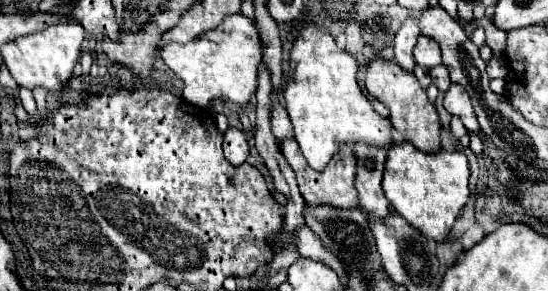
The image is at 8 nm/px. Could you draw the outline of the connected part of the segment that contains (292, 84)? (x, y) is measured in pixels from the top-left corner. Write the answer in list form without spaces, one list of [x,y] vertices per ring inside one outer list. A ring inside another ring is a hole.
[[[305,23],[293,41],[283,99],[293,123],[295,139],[313,169],[323,169],[343,143],[353,145],[365,141],[377,147],[391,145],[393,127],[389,119],[375,113],[357,85],[357,61],[345,49],[337,47],[335,37],[329,31],[315,23]]]

